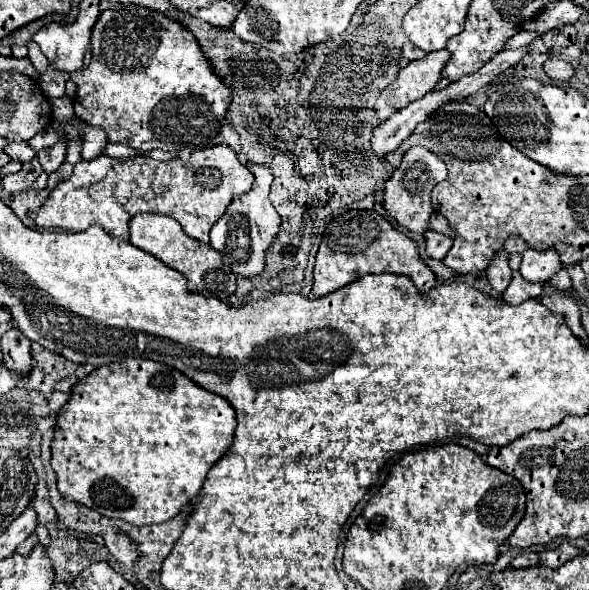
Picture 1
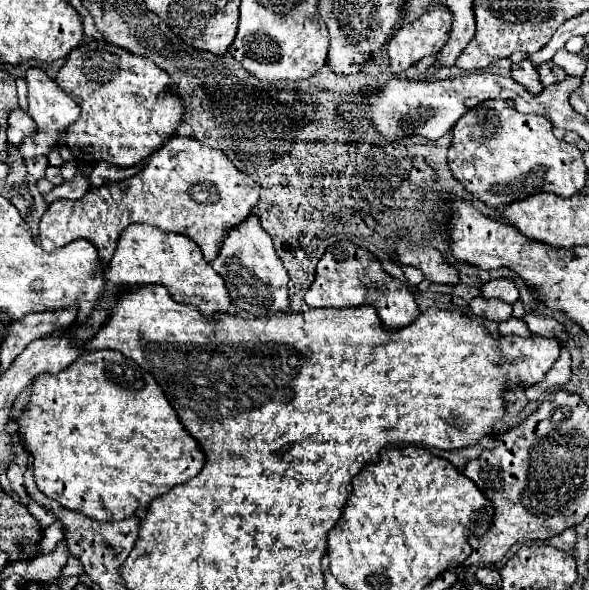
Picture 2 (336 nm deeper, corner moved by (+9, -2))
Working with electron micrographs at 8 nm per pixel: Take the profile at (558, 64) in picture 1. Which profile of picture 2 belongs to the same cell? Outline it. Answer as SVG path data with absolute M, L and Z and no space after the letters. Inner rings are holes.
M524 60L524 62L520 62L520 64L512 64L510 76L512 76L520 86L524 86L530 94L538 94L538 92L544 90L544 86L540 84L538 72L536 72L536 68L532 66L530 60Z

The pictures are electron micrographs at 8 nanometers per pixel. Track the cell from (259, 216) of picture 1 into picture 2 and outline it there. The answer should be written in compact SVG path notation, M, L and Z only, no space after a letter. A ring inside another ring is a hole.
M252 214L242 226L230 230L218 258L212 262L212 268L224 278L224 284L232 300L252 316L270 316L278 312L288 312L288 270L282 260L276 256L270 236L262 230L260 220Z

